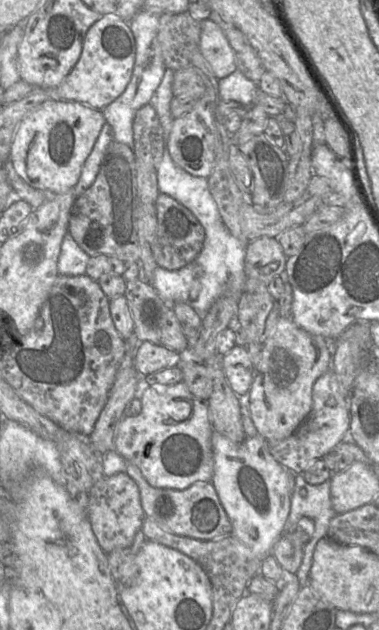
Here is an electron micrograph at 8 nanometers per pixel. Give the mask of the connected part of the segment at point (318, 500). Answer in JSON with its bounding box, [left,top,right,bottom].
[283,474,337,542]

